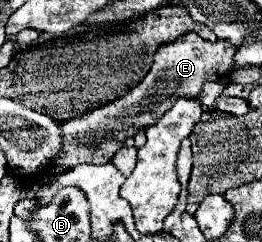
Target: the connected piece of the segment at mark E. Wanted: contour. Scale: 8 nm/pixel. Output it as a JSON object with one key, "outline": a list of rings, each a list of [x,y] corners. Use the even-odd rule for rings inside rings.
{"outline":[[[188,32],[174,42],[162,44],[154,54],[150,72],[128,94],[88,114],[64,122],[62,126],[64,156],[58,156],[52,162],[52,166],[74,168],[78,164],[110,162],[112,156],[120,150],[124,138],[130,138],[134,136],[134,132],[160,120],[160,116],[164,116],[164,112],[168,112],[174,106],[178,96],[196,98],[206,80],[222,80],[222,76],[226,76],[234,64],[234,54],[236,54],[236,46],[224,40],[216,40],[216,42],[204,40],[196,32]]]}

